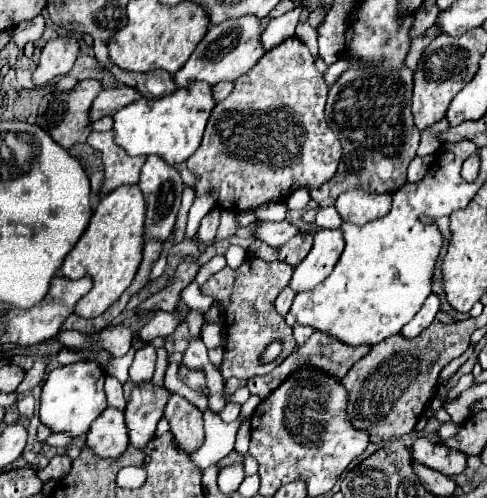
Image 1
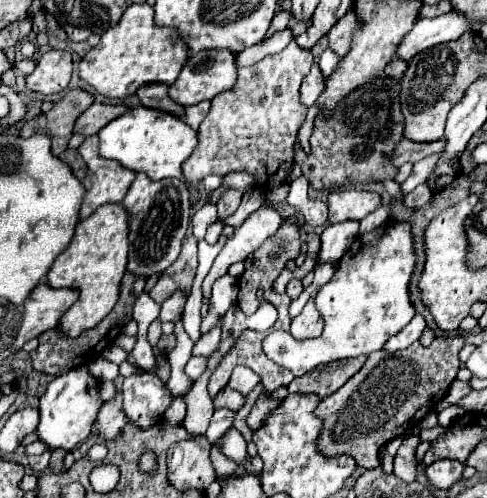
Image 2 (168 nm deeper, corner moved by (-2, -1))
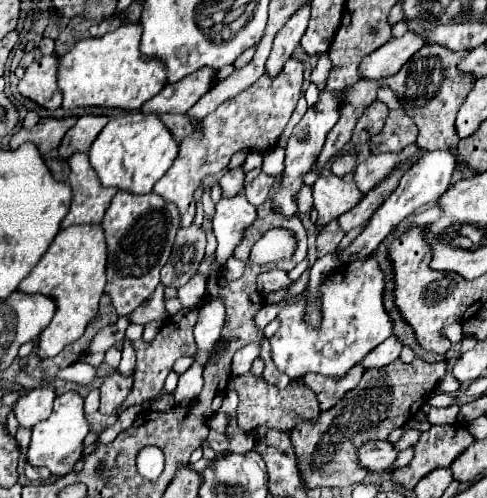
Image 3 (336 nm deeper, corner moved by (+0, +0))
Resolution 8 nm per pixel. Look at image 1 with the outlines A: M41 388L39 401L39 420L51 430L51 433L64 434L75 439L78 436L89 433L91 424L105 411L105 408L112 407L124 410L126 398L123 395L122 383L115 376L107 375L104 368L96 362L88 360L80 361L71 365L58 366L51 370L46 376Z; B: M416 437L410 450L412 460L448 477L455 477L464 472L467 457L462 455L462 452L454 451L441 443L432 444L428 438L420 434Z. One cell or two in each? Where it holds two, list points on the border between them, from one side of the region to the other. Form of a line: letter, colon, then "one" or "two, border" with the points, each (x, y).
A: two, border (106, 374), (103, 381), (103, 390), (108, 406)
B: one

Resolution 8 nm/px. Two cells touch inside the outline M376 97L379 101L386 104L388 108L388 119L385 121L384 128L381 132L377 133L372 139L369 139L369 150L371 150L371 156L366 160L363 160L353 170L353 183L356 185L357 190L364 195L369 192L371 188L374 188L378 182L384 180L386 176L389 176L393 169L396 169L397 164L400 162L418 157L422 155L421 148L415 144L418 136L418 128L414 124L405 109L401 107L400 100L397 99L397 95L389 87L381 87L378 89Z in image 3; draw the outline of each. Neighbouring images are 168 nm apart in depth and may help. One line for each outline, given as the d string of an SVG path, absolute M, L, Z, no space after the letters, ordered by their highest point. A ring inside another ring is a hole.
M389 87L378 89L376 97L383 104L386 104L388 119L385 121L381 132L369 139L369 150L373 154L397 154L406 146L415 143L418 128L413 119L405 112L405 109L401 107L397 95Z
M415 143L406 146L405 149L397 154L371 153L369 158L363 160L363 162L353 170L353 183L356 185L357 190L365 195L371 188L374 188L378 182L381 182L386 176L389 176L390 172L396 169L397 164L418 157L422 155L422 153L421 148Z

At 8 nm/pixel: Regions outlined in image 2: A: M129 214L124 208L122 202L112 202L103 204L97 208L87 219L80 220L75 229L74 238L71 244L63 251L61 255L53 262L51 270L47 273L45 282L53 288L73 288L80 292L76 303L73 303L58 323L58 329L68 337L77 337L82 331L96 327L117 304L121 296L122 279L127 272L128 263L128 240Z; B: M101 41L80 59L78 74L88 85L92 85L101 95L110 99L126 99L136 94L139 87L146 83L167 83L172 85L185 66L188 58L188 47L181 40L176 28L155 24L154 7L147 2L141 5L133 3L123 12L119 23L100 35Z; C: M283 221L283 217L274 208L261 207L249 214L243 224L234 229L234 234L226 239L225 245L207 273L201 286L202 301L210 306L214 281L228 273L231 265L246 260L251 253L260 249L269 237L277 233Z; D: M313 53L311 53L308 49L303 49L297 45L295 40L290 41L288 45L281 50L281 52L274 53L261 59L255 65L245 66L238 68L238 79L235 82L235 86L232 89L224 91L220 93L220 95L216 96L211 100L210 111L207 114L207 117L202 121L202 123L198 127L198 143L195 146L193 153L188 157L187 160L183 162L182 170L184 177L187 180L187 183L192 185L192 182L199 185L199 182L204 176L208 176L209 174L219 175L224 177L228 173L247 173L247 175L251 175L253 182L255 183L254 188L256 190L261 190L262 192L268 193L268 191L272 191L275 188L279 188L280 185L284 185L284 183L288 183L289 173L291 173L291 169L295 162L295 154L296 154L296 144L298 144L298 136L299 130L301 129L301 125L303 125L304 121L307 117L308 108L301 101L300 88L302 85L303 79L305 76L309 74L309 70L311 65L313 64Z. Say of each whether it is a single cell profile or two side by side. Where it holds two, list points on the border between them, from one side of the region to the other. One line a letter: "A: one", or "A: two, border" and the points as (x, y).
A: one
B: one
C: one
D: one

